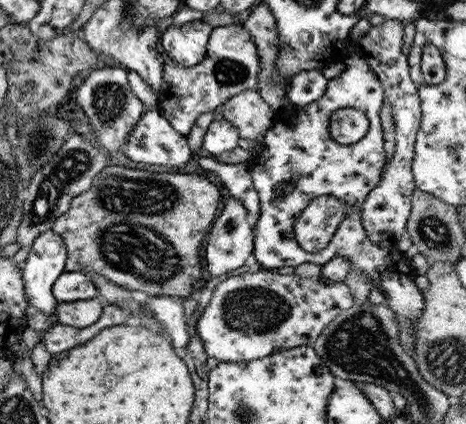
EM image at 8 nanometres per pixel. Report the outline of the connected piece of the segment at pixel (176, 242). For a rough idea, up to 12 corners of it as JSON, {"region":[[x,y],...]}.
{"region":[[111,163],[52,229],[65,272],[190,299],[219,191]]}

